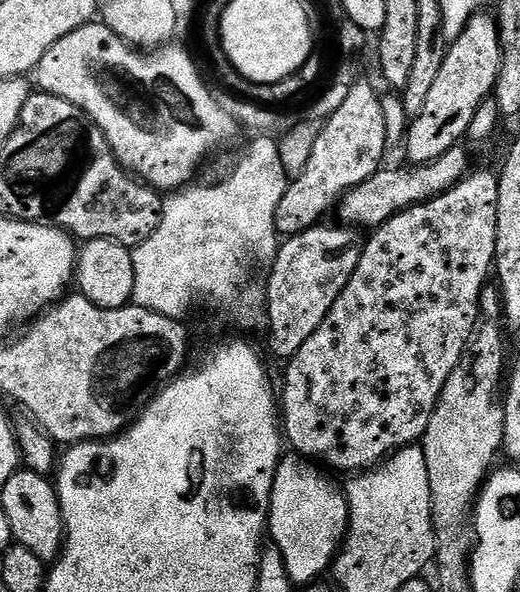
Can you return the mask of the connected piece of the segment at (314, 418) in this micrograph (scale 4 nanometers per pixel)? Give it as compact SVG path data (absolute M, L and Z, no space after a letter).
M471 170L459 181L455 187L448 189L443 195L429 199L427 203L417 203L407 211L394 215L387 223L373 232L374 235L365 240L362 256L356 265L356 273L344 285L344 293L336 297L336 305L324 317L324 325L300 345L300 353L296 353L285 364L286 384L280 387L280 415L284 420L284 435L297 454L327 468L335 467L338 471L361 473L371 470L394 454L401 447L415 446L426 432L428 421L436 409L436 401L444 389L451 373L458 368L462 361L462 354L466 352L480 323L480 304L482 289L487 286L494 267L496 253L496 221L498 220L498 175L490 171Z

